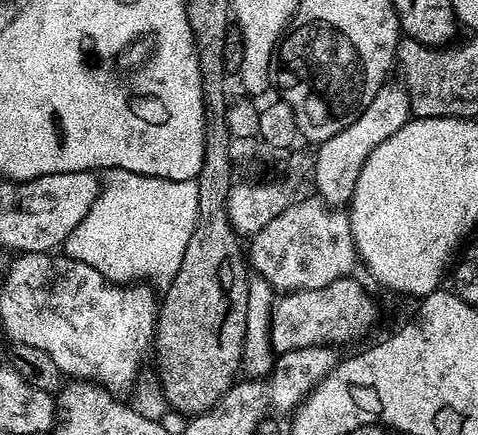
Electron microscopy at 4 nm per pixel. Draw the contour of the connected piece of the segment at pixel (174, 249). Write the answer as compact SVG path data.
M109 170L102 179L101 189L93 208L89 208L81 224L77 224L77 228L69 232L61 250L73 260L81 260L81 264L97 268L97 272L101 272L101 276L105 276L111 282L135 284L140 280L150 280L156 287L166 288L173 280L173 276L177 276L177 268L181 268L185 248L189 248L189 236L193 236L196 224L196 179L174 182L157 176L141 176L128 170Z

